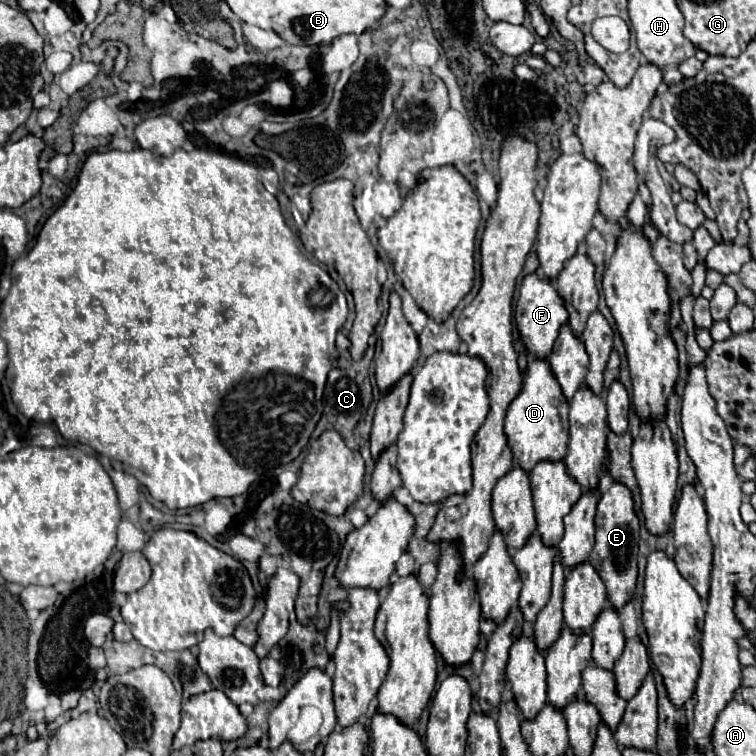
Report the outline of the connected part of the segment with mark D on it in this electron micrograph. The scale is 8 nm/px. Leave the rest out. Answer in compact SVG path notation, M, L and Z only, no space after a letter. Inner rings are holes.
M536 357L526 371L518 397L510 403L504 423L508 445L524 471L530 471L538 461L558 461L566 455L568 445L568 399L562 393L558 379L546 359Z

